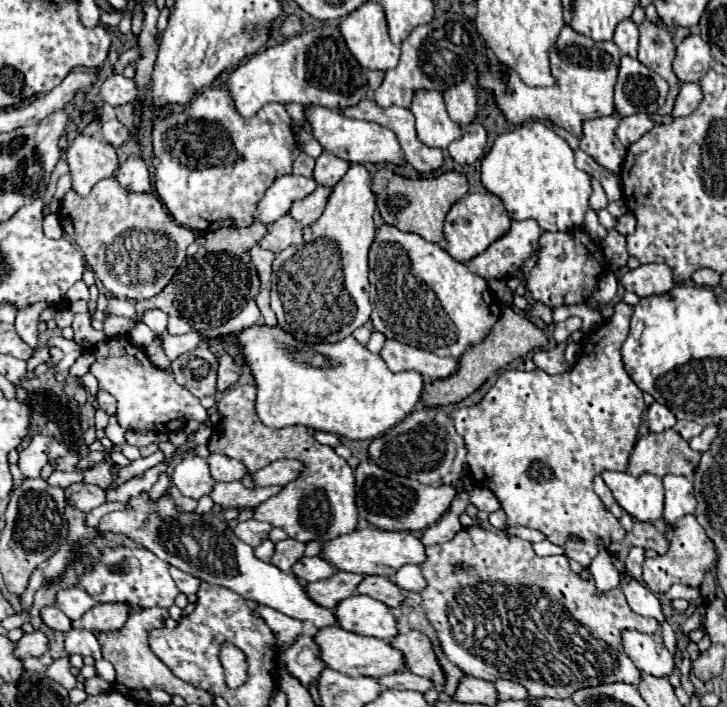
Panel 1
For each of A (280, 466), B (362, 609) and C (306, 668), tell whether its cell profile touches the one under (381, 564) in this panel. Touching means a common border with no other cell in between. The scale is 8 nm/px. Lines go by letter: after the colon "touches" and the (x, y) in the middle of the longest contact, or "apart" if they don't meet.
A: apart
B: apart
C: apart

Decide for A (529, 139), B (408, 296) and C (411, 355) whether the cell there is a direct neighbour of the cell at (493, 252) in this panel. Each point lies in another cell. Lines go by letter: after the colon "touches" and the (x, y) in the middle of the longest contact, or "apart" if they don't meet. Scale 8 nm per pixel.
A: touches (528, 219)
B: touches (474, 273)
C: apart

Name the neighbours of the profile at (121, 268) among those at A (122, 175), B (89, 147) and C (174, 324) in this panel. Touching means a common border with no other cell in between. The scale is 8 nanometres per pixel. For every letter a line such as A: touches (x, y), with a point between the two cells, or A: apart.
A: touches (127, 190)
B: touches (91, 188)
C: apart

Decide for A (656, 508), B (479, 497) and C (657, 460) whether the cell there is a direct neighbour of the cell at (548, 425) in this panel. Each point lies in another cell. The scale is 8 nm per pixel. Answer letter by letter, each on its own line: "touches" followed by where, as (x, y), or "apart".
A: touches (614, 470)
B: touches (492, 492)
C: touches (631, 452)

